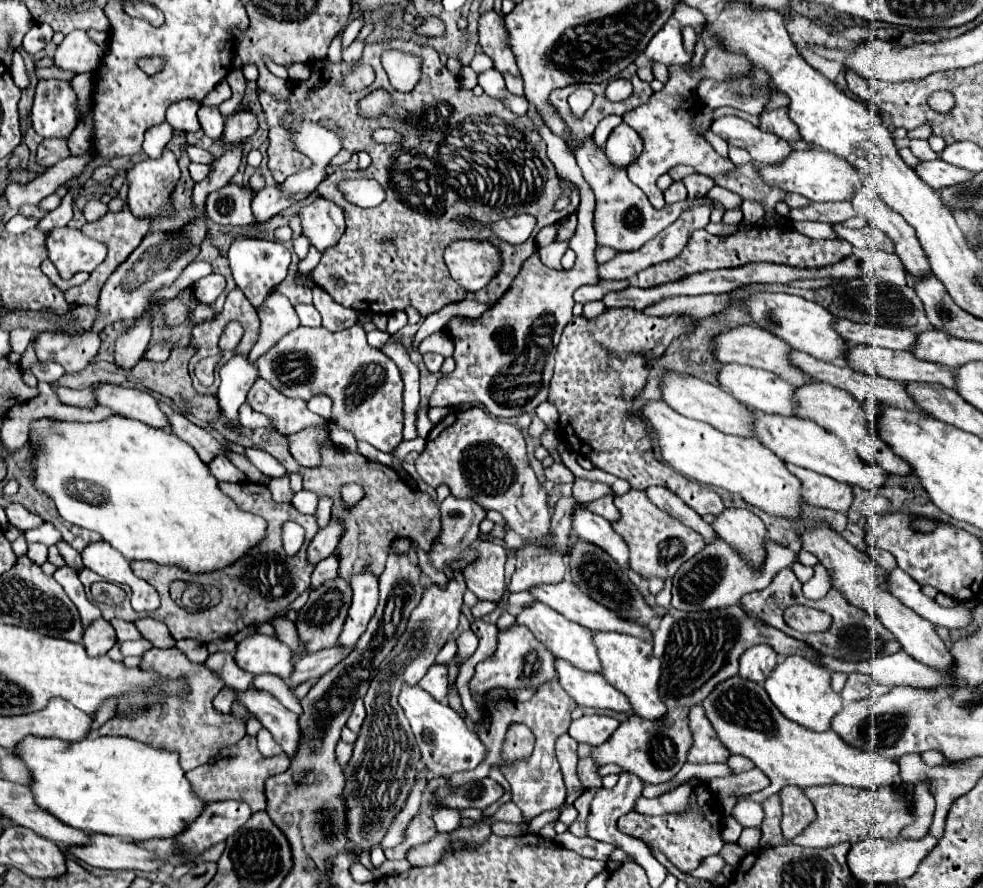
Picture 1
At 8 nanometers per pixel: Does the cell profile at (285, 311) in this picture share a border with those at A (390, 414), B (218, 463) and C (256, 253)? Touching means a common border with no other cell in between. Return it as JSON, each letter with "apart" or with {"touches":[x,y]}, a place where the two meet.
{"A":{"touches":[276,344]},"B":"apart","C":{"touches":[263,299]}}

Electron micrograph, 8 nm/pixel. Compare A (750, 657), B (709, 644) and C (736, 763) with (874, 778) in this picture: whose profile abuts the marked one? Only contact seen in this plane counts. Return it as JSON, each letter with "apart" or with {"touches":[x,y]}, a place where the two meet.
{"A":{"touches":[750,679]},"B":{"touches":[715,685]},"C":{"touches":[745,756]}}

